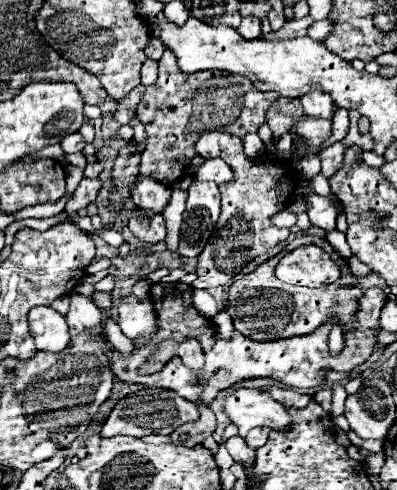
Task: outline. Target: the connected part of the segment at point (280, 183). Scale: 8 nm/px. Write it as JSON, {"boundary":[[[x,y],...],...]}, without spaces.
{"boundary":[[[208,132],[196,142],[196,152],[202,158],[222,158],[228,162],[228,166],[234,170],[236,178],[234,182],[219,185],[221,194],[220,220],[216,224],[216,234],[208,240],[206,248],[198,256],[198,268],[196,268],[196,284],[194,288],[202,288],[212,292],[218,286],[224,286],[228,280],[234,278],[234,274],[254,260],[256,256],[272,250],[278,242],[286,240],[290,236],[290,230],[280,230],[272,226],[270,216],[284,210],[294,178],[286,170],[294,170],[284,160],[272,160],[270,156],[260,156],[256,160],[250,160],[242,152],[242,140],[226,134],[226,132]]]}

